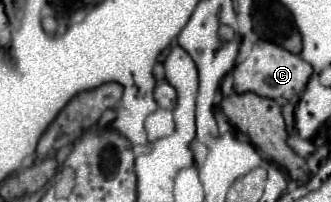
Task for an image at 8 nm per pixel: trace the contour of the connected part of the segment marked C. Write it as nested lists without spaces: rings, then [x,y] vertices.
[[[258,41],[252,49],[252,53],[234,67],[234,89],[236,93],[256,93],[260,97],[268,99],[292,99],[296,95],[302,95],[306,89],[306,83],[312,77],[312,65],[306,63],[302,57],[274,45],[268,41]]]

